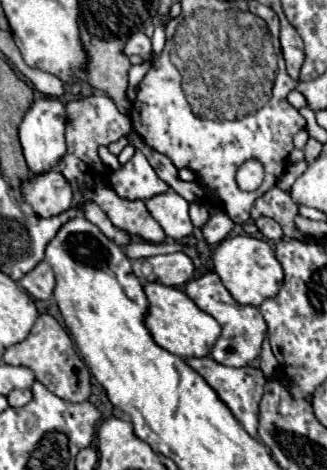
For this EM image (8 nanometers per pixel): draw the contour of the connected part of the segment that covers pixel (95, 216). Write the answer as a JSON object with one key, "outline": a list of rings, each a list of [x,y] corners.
{"outline":[[[86,200],[86,202],[82,202],[82,212],[84,212],[84,216],[92,222],[92,224],[96,224],[110,240],[114,240],[116,244],[128,244],[130,242],[130,236],[126,234],[126,232],[120,232],[110,220],[108,220],[108,216],[104,214],[104,210],[98,206],[98,204],[94,204],[94,200]]]}

